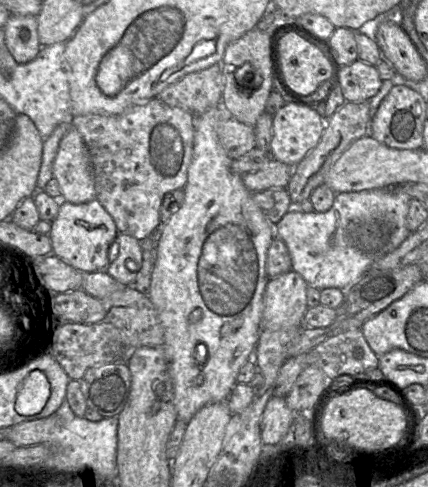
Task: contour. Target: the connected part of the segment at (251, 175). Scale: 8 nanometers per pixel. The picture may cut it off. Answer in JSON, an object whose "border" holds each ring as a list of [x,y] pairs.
{"border":[[[271,158],[261,169],[243,174],[242,181],[252,193],[268,189],[287,188],[293,169],[294,167]]]}

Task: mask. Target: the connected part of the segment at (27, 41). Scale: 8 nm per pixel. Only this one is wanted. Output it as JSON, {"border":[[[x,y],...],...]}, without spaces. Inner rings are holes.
{"border":[[[32,15],[10,16],[5,24],[5,43],[17,63],[32,61],[41,50],[37,27],[37,16]]]}

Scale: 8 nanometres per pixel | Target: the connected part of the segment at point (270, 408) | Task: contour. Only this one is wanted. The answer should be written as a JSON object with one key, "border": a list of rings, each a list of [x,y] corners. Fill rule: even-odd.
{"border":[[[271,397],[261,417],[263,445],[278,444],[287,435],[294,414],[287,406],[285,398]]]}

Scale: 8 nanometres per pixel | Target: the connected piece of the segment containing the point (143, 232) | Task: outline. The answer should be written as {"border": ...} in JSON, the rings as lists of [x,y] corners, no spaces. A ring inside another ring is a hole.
{"border":[[[159,98],[133,106],[119,115],[76,116],[72,126],[80,133],[92,165],[96,198],[113,218],[119,233],[145,240],[160,224],[160,206],[165,193],[184,188],[192,159],[194,115],[172,107]]]}

